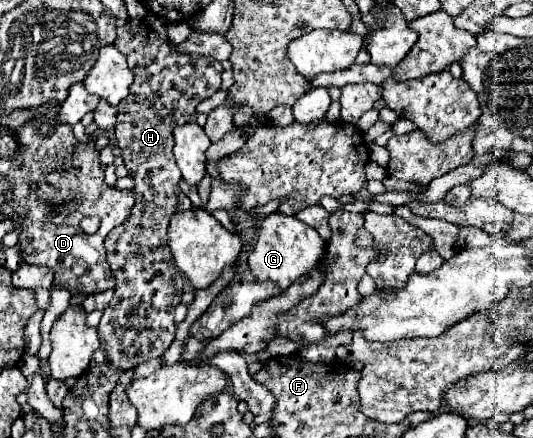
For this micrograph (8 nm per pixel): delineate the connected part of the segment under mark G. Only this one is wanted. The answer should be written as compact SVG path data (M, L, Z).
M274 212L260 222L254 248L250 250L248 256L248 266L256 282L270 280L280 290L284 290L318 264L318 260L322 258L322 250L324 250L324 240L310 226L300 222L296 216Z

